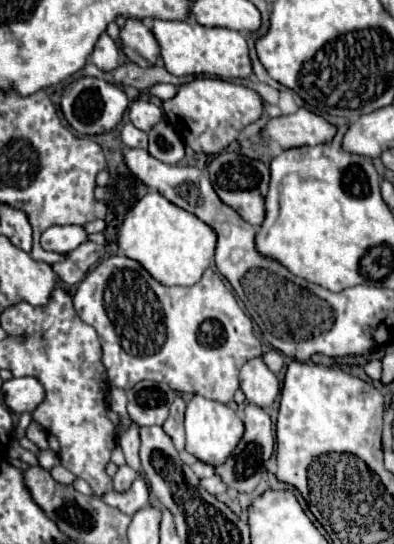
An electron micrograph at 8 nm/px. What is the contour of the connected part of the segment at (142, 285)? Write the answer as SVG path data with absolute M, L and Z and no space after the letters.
M118 253L118 255L112 255L108 259L104 259L94 271L90 271L86 275L86 279L80 283L76 295L74 295L74 307L76 307L76 313L80 315L80 319L88 325L92 325L98 333L98 339L100 339L100 345L102 345L102 365L106 367L106 375L108 375L108 385L110 387L120 387L124 391L132 389L136 383L144 381L144 379L150 379L150 381L164 381L170 385L170 389L178 391L178 393L188 393L188 395L204 395L208 399L214 399L214 401L220 401L220 403L228 403L232 401L236 389L238 389L238 373L240 373L240 367L262 353L260 349L260 341L254 337L254 329L252 329L252 321L250 317L240 309L240 305L236 303L236 297L234 293L224 285L224 281L220 279L220 275L214 271L214 269L206 269L202 279L192 285L192 287L166 287L162 285L160 281L156 281L138 261Z

